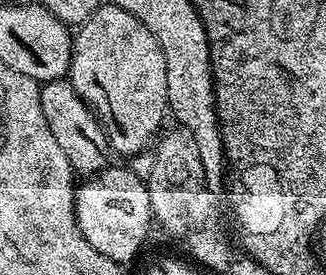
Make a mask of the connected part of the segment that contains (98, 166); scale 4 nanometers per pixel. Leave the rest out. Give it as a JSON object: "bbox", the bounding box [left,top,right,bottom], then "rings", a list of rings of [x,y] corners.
{"bbox":[40,79,112,178],"rings":[[[69,79],[45,81],[40,87],[40,106],[44,106],[44,118],[48,118],[48,126],[52,126],[56,143],[60,145],[60,150],[64,150],[75,173],[89,178],[111,163],[112,149],[102,123],[84,102],[84,98],[76,94]]]}

